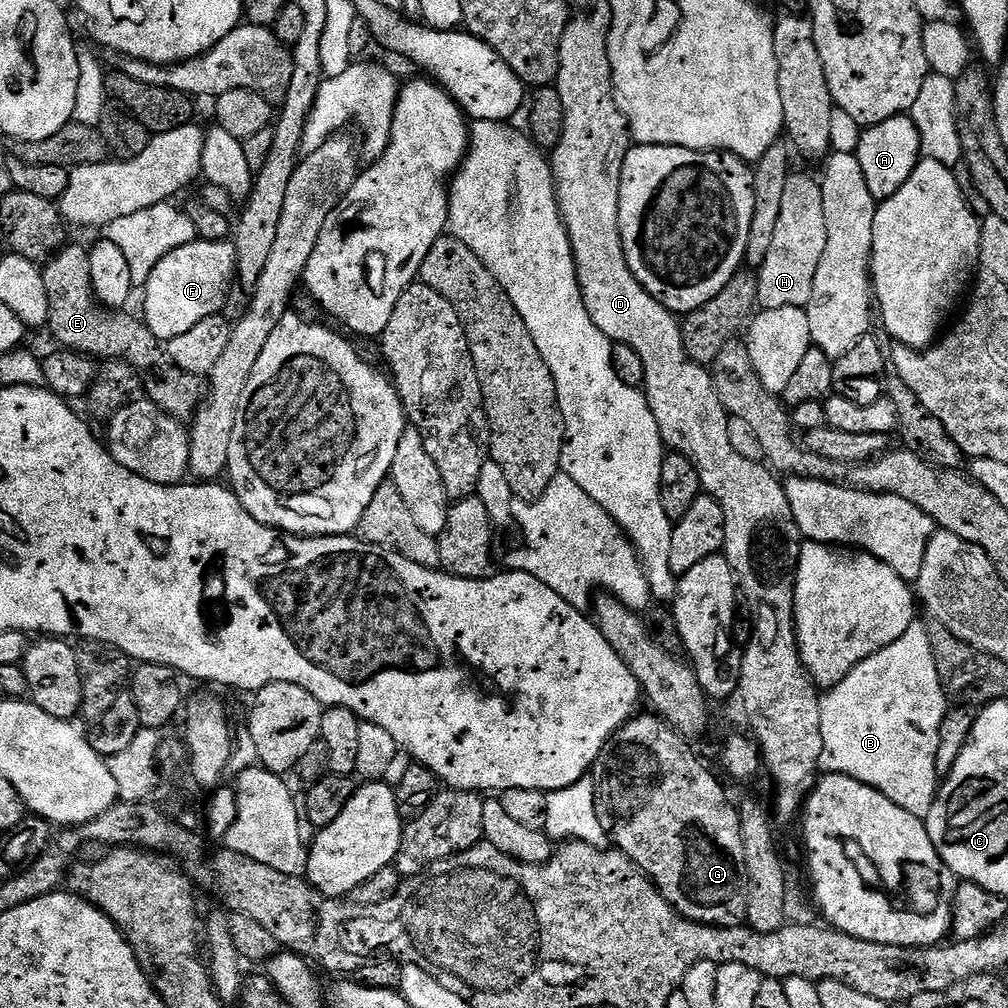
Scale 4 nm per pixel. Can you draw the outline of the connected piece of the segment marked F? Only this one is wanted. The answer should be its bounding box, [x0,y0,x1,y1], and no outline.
[142,238,236,342]

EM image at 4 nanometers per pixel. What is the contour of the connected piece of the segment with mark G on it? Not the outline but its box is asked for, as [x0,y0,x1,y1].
[590,714,745,928]

